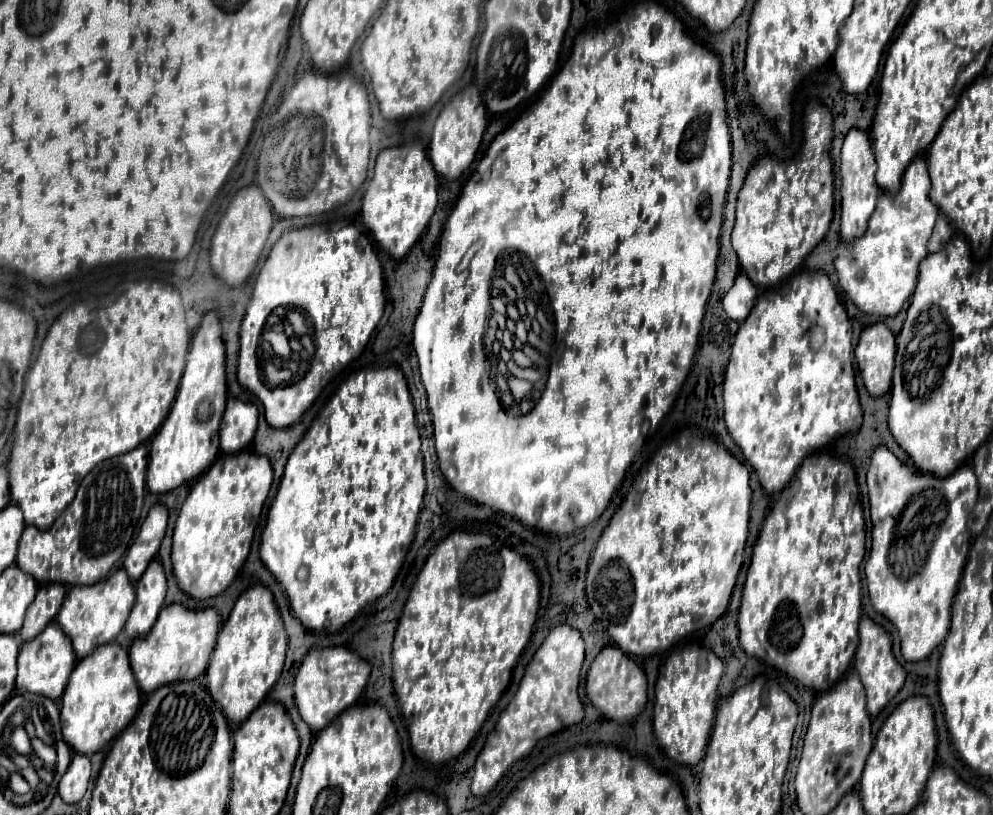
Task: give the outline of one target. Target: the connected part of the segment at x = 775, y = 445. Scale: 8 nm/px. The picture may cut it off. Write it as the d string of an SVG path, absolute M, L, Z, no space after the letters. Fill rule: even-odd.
M819 272L793 274L777 290L763 294L751 316L741 324L723 381L724 420L731 438L743 450L767 494L783 492L807 456L825 450L837 436L855 434L861 428L863 410L855 388L851 341L849 316L829 278ZM815 324L821 324L827 332L827 340L817 352L809 346L809 332Z

